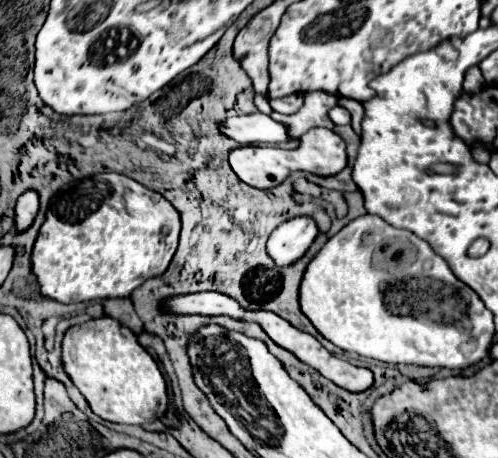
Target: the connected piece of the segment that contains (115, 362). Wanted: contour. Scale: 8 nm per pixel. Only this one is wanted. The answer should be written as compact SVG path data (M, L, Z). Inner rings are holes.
M102 316L72 326L62 338L62 366L92 412L102 420L146 424L158 420L168 408L166 382L156 360L140 348L136 336L114 318Z

